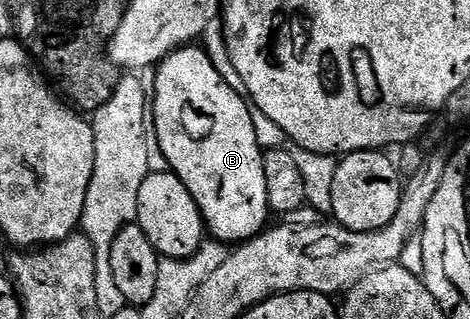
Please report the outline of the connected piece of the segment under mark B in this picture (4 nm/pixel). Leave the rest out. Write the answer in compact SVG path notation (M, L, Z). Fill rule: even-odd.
M189 44L169 54L155 67L156 97L151 99L154 112L151 125L158 132L162 156L166 156L171 173L186 184L194 204L204 217L207 233L217 242L241 244L250 241L269 225L270 211L266 196L265 151L258 144L254 123L250 120L242 96L218 76L218 68L210 64L210 56L199 45Z

